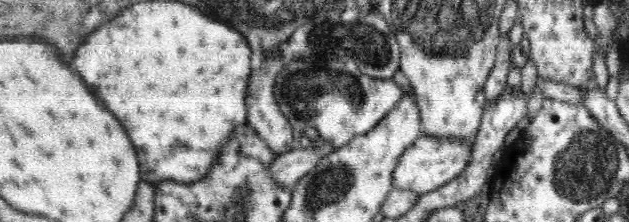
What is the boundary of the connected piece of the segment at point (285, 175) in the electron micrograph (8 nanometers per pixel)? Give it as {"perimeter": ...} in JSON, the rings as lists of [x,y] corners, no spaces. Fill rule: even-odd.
{"perimeter":[[[328,142],[315,150],[296,146],[275,159],[269,169],[270,175],[280,187],[290,188],[293,192],[299,179],[317,166],[322,157],[333,153],[337,148],[339,147],[333,147],[333,144]]]}

